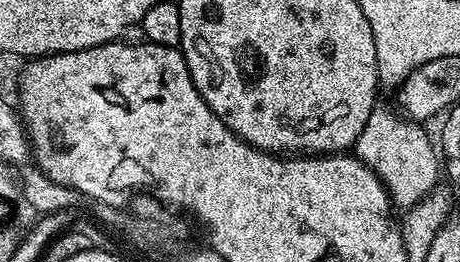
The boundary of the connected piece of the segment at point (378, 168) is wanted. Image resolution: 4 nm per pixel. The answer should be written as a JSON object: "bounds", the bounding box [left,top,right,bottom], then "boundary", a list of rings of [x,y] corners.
{"bounds":[353,109,441,209],"boundary":[[[376,109],[365,121],[361,137],[357,137],[353,154],[383,183],[394,204],[410,209],[422,201],[426,195],[440,186],[441,155],[437,143],[427,136],[426,126],[404,117],[402,114]]]}

